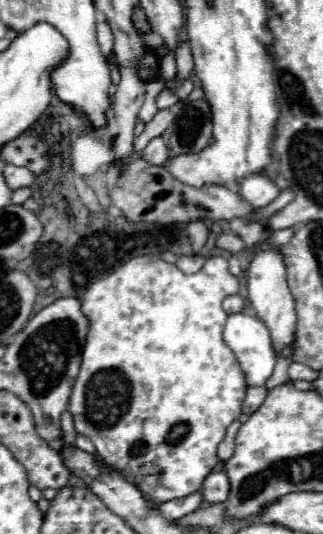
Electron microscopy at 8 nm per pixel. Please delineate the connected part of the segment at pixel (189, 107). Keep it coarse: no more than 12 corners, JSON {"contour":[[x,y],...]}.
{"contour":[[205,99],[187,101],[173,121],[175,155],[213,143],[213,113]]}

